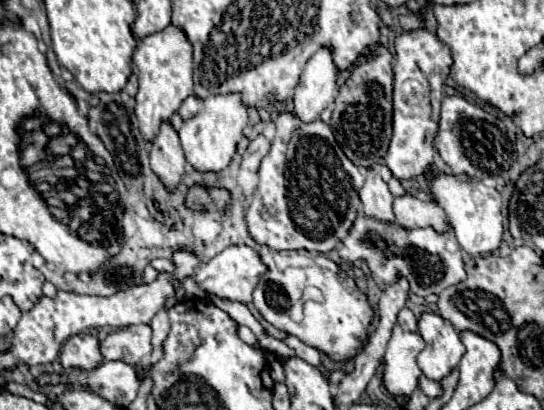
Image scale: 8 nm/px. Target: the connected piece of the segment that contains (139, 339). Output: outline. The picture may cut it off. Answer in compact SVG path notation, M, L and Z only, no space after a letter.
M135 324L109 332L101 342L101 354L105 360L123 360L135 366L143 356L151 354L151 348L151 326L147 324Z

